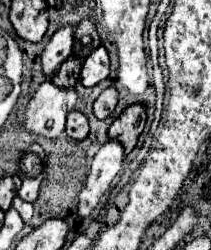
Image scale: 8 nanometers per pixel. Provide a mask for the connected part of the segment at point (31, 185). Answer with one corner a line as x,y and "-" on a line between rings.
23,174
23,186
19,188
19,196
27,202
35,202
37,200
37,194
39,194
39,184
41,184
43,176
37,176
37,178
29,178
27,174

